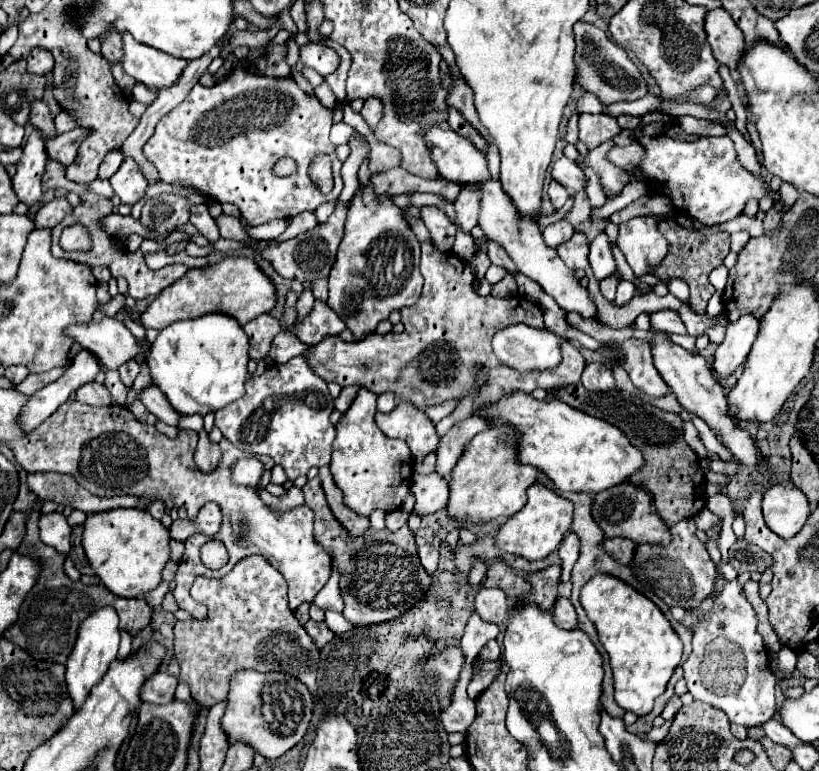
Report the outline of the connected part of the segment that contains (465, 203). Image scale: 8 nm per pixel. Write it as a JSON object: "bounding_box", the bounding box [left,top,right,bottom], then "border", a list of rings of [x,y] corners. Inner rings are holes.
{"bounding_box":[455,186,479,230],"border":[[[465,186],[459,194],[459,198],[455,200],[455,210],[457,210],[457,224],[463,230],[471,230],[477,224],[479,218],[479,188],[469,188]]]}

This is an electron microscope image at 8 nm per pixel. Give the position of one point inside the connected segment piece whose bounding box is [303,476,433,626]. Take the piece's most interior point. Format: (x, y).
(381, 577)

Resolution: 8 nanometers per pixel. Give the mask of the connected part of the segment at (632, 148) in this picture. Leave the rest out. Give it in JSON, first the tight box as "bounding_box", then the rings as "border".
{"bounding_box":[607,142,643,172],"border":[[[633,142],[629,146],[615,146],[607,152],[607,160],[615,166],[625,168],[627,172],[635,170],[635,164],[639,164],[639,156],[643,156],[643,148],[639,148],[639,142]]]}

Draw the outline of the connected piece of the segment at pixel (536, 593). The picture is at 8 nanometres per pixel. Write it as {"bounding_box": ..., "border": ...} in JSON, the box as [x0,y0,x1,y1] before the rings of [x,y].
{"bounding_box":[523,564,561,612],"border":[[[553,564],[545,570],[539,570],[531,576],[527,576],[527,582],[531,584],[531,592],[523,596],[523,602],[531,602],[537,604],[539,608],[543,608],[545,612],[553,608],[557,594],[557,586],[559,586],[559,576],[561,576],[561,566]]]}

